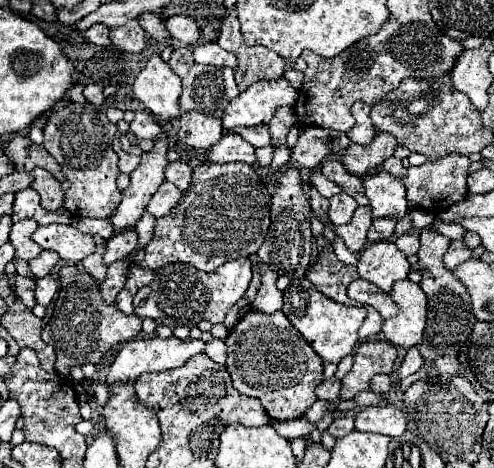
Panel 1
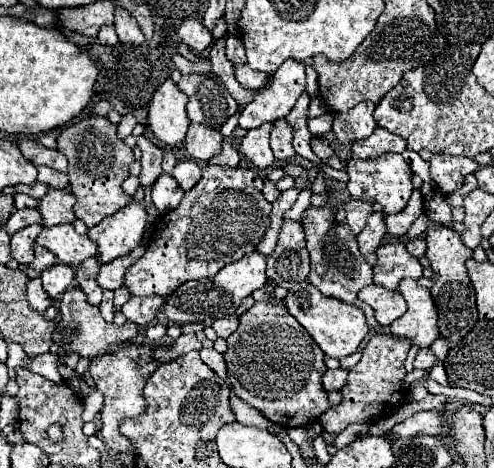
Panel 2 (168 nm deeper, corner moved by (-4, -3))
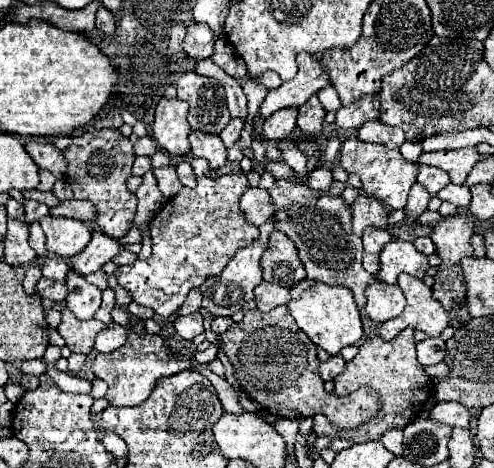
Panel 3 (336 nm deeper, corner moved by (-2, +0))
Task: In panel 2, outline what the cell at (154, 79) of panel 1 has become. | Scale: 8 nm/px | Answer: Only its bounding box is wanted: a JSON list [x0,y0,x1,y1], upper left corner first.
[148,79,190,147]

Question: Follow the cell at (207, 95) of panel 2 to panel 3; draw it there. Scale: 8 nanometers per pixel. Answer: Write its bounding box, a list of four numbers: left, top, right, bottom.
[178,72,230,134]

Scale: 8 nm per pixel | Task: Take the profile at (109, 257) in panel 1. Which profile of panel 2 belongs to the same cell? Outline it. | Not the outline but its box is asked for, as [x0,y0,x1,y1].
[98,247,146,289]

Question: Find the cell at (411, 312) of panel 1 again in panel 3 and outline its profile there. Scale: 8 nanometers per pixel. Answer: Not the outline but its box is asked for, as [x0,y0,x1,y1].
[378,274,450,340]

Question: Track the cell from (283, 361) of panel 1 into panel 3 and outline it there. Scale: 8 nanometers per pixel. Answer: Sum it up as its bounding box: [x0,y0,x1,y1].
[222,306,380,430]

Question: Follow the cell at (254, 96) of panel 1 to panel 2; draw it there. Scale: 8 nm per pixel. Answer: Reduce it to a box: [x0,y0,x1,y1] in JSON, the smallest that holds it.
[240,61,306,129]

